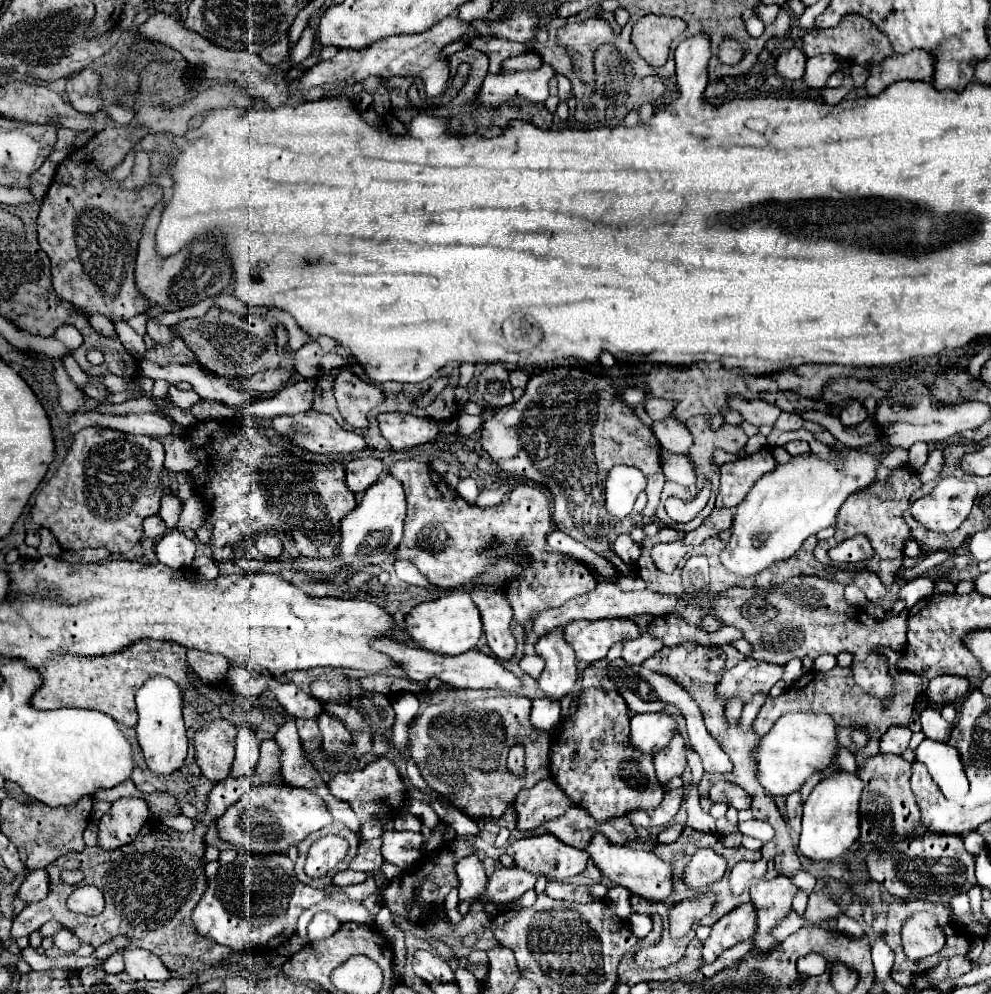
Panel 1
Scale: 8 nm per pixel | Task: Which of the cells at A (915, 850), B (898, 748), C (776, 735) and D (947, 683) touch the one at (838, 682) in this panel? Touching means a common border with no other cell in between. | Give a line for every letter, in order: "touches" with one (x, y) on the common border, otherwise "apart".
A: touches (869, 759)
B: touches (887, 730)
C: touches (802, 710)
D: touches (925, 689)

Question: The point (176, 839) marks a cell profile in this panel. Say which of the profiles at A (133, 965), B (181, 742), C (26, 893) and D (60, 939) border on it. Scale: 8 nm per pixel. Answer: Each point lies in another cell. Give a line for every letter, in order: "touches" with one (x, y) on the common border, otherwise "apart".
A: touches (156, 955)
B: apart
C: touches (49, 888)
D: touches (73, 934)

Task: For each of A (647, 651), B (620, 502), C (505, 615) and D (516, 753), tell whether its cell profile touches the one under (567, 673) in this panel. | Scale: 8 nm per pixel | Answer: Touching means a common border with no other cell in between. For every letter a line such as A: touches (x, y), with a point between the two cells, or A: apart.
A: apart
B: apart
C: apart
D: apart

